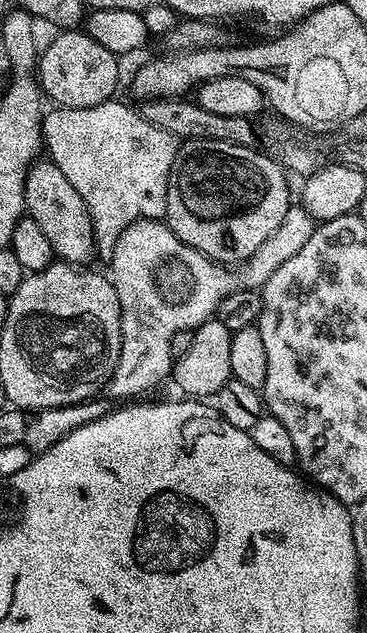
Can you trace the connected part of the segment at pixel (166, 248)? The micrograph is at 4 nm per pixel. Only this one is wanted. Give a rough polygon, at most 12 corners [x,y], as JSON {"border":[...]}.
{"border":[[300,205],[241,271],[161,219],[115,241],[110,400],[170,378],[171,337],[260,289],[311,237]]}

